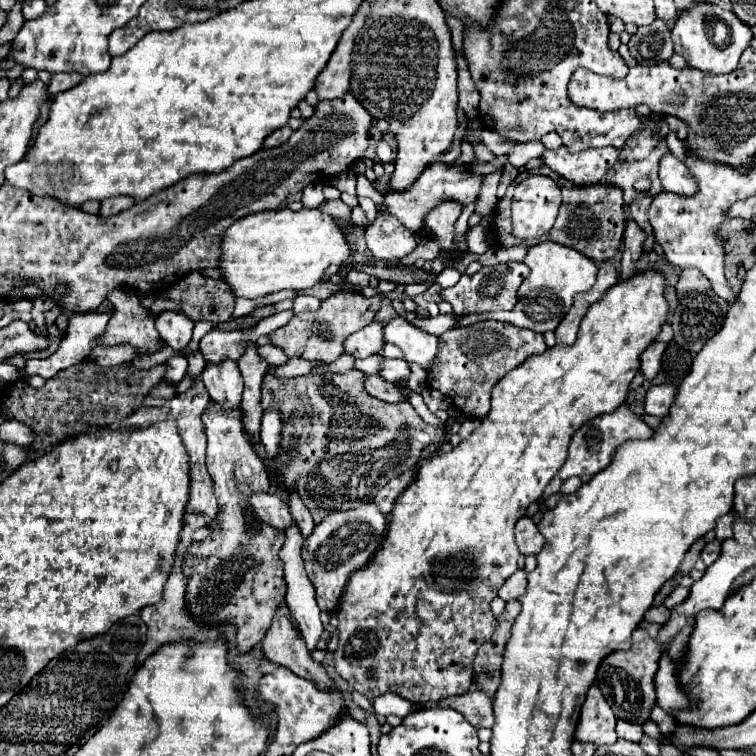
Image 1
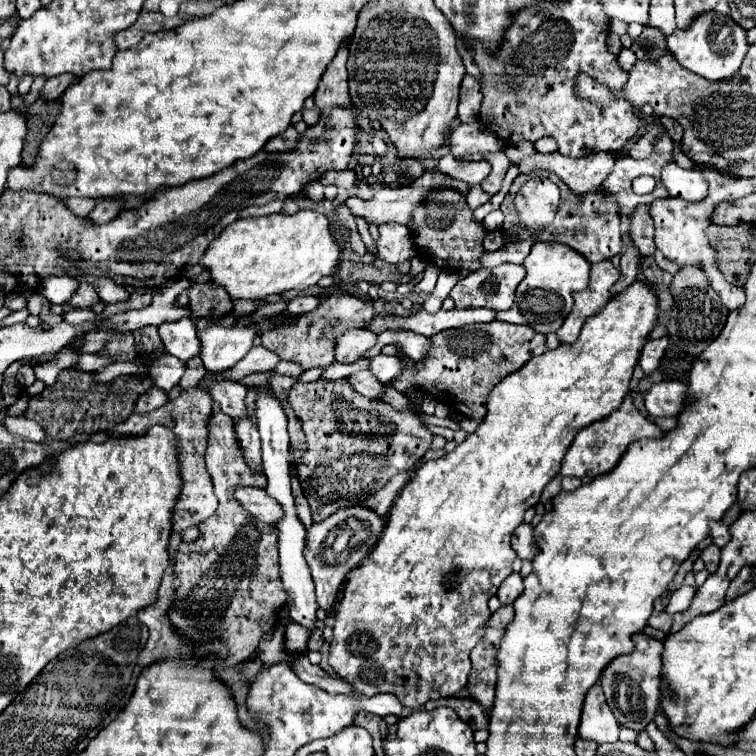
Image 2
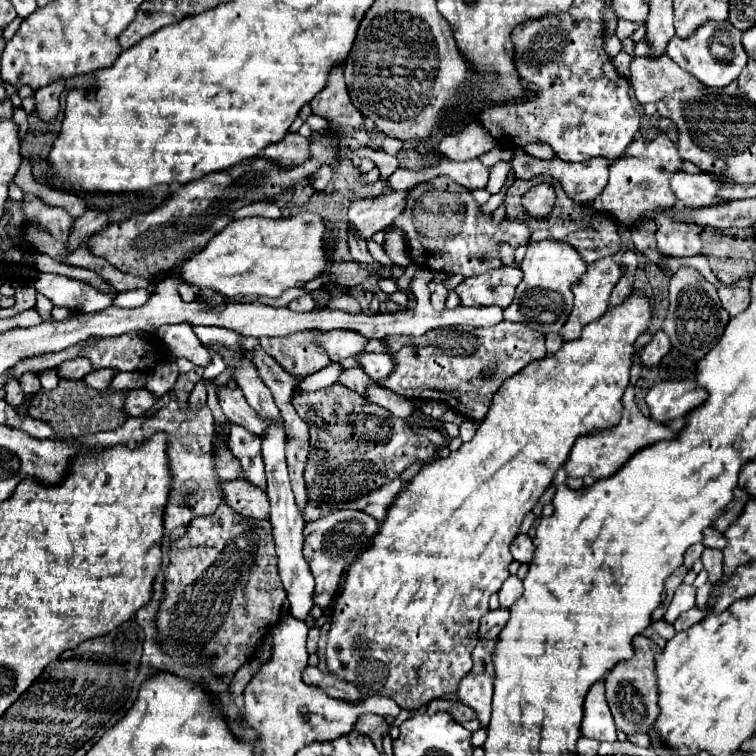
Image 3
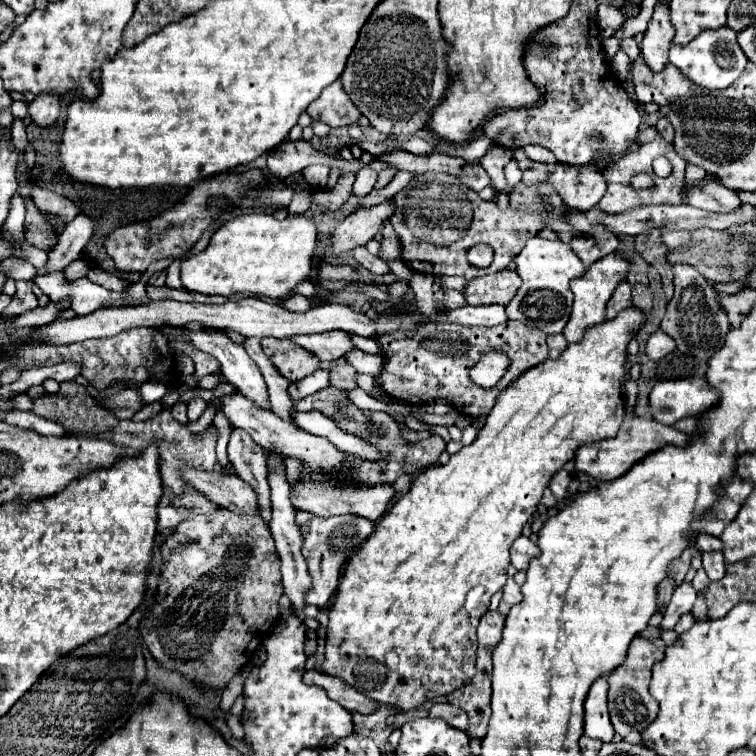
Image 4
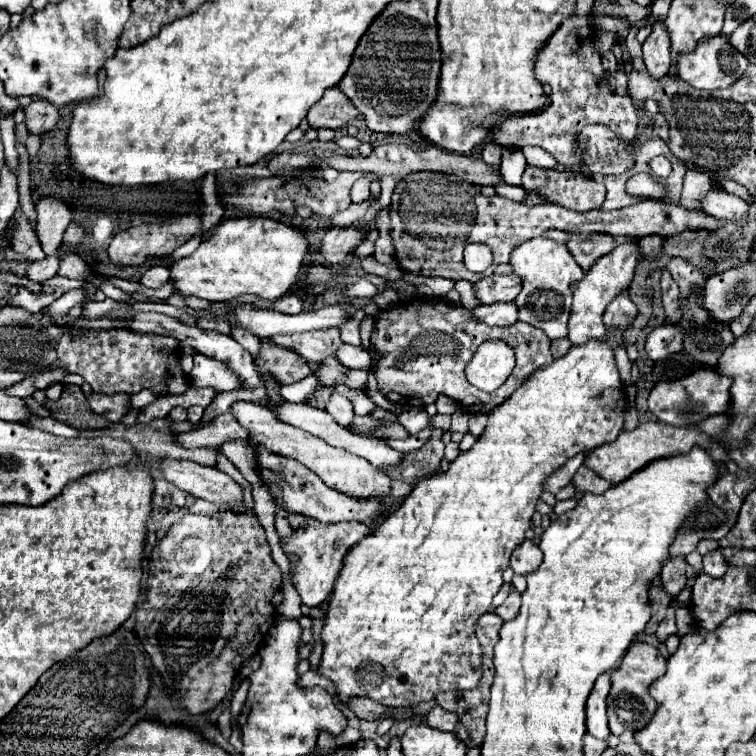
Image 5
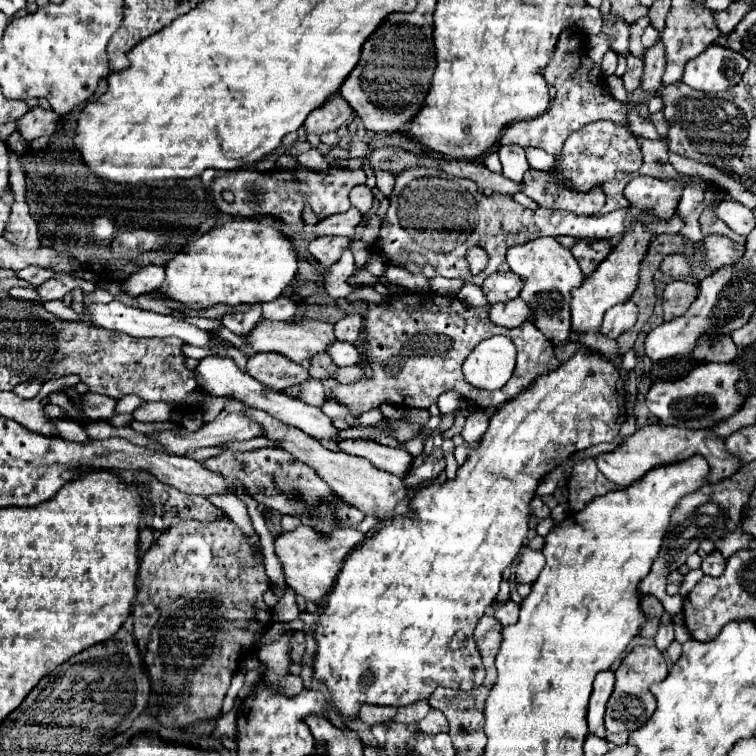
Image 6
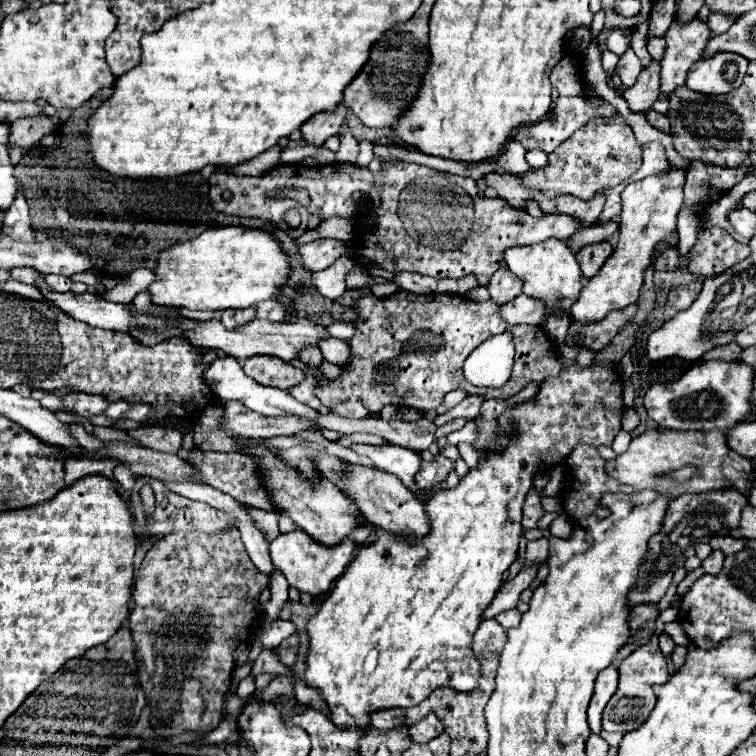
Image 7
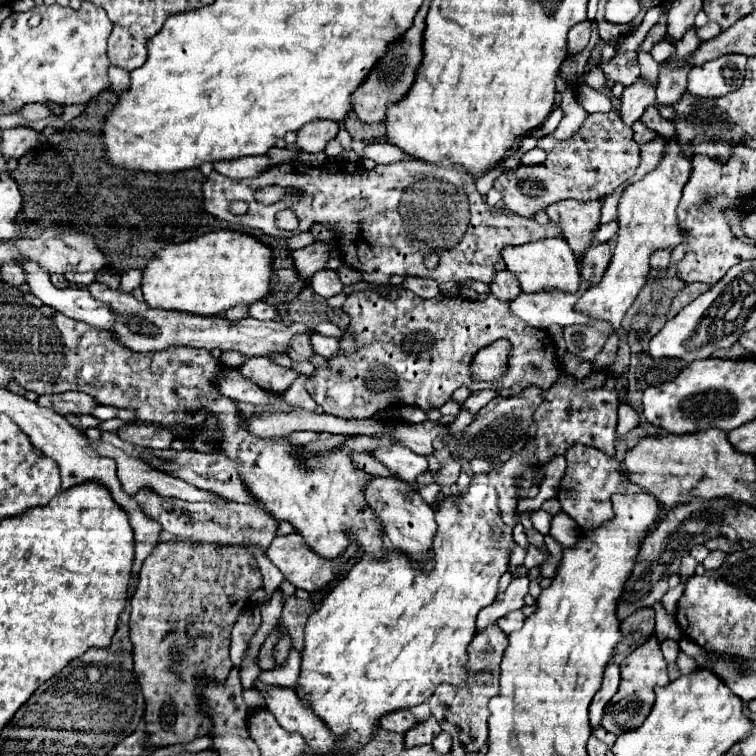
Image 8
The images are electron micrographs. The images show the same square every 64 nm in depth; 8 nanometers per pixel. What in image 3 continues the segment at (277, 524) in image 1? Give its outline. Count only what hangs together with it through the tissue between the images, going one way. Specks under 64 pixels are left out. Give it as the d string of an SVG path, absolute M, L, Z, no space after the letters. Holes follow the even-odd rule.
M246 480L224 482L220 492L222 492L222 498L226 500L226 504L240 516L262 520L262 518L268 518L268 514L270 514L268 496Z

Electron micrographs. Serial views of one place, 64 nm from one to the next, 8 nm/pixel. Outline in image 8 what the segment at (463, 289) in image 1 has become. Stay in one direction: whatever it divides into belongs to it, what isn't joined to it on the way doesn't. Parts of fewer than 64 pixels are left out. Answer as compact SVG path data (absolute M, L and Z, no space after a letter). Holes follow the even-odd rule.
M508 270L498 272L496 280L490 284L490 288L498 300L506 300L506 302L516 300L516 296L522 292L516 276L512 276L512 272L508 272Z

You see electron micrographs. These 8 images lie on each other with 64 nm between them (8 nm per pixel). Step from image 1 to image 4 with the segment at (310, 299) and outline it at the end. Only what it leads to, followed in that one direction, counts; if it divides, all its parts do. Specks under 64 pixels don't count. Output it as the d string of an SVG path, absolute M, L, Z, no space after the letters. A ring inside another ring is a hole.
M292 296L282 306L288 308L288 310L292 310L292 312L306 312L310 308L310 300L304 298L304 296Z

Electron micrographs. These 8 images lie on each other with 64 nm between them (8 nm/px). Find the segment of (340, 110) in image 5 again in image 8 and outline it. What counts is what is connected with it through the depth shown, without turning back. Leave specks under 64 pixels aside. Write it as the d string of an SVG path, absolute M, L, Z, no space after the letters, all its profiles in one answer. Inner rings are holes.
M314 120L314 122L308 122L304 128L298 130L296 134L296 148L300 152L322 152L328 144L328 140L332 140L338 132L338 122L332 122L332 120Z

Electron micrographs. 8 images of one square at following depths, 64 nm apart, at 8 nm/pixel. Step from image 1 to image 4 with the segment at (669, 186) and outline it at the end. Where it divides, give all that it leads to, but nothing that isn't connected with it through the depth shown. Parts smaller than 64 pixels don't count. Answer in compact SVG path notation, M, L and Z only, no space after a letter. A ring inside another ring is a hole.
M706 180L704 186L692 186L682 192L682 198L686 204L708 210L708 212L734 212L740 208L740 198L734 190L722 186L718 180Z

